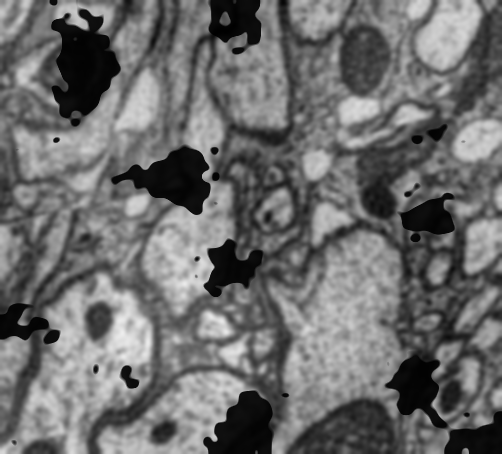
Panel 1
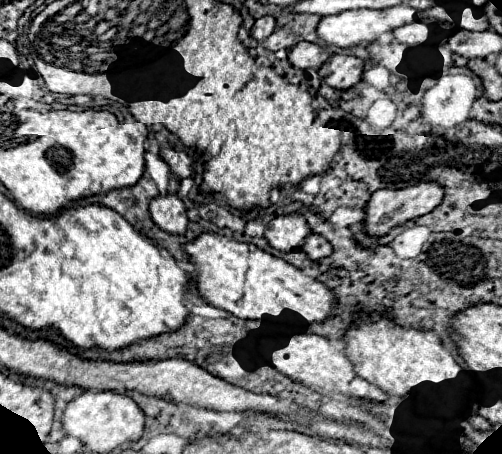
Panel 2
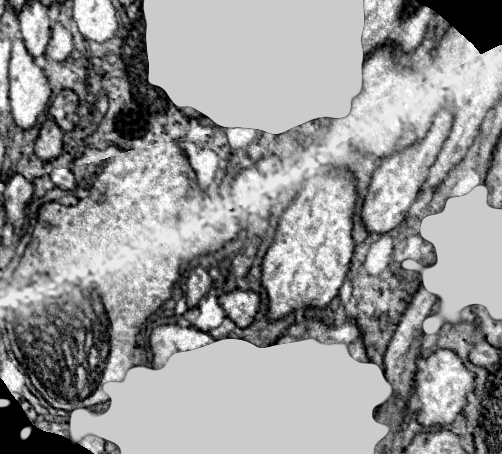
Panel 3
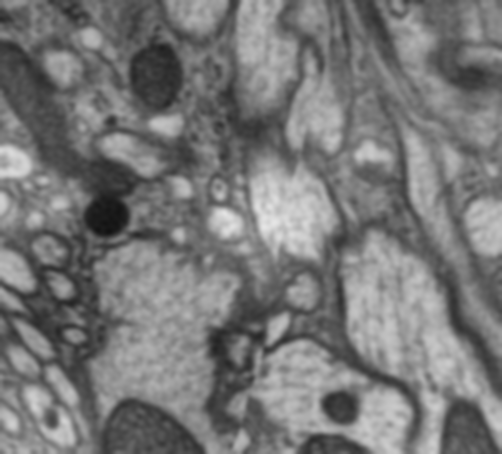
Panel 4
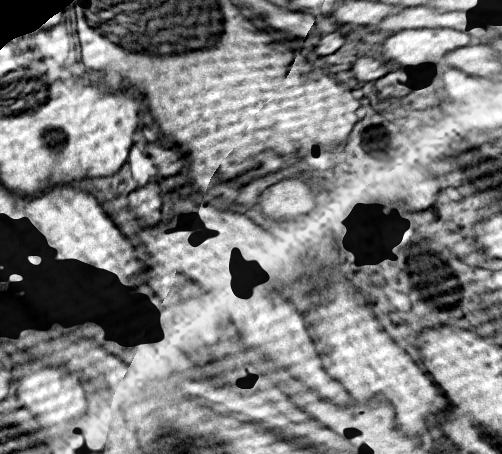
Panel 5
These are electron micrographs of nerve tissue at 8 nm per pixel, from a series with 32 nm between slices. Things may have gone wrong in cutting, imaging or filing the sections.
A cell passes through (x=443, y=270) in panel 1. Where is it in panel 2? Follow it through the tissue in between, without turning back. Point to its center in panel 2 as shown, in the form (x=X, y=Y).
(x=311, y=56)

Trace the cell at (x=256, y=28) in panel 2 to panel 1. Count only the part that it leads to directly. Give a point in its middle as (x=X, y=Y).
(x=426, y=324)

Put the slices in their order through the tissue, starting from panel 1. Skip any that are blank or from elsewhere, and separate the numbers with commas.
1, 3, 5, 4, 2

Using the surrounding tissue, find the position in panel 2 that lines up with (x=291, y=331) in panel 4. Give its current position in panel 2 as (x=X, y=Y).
(x=147, y=175)

